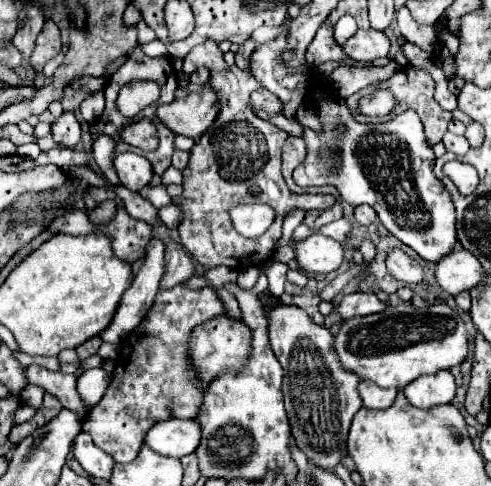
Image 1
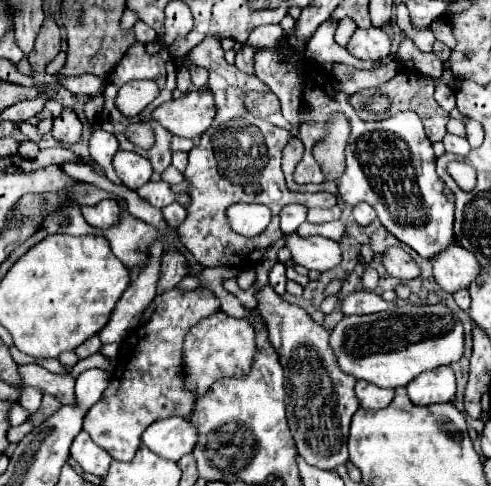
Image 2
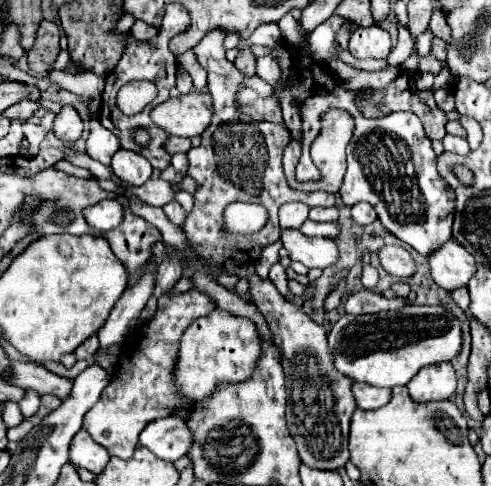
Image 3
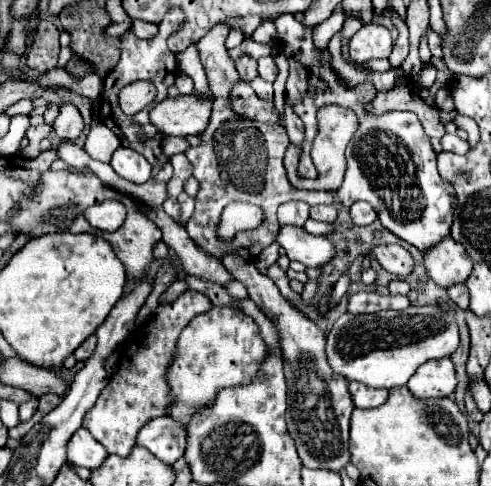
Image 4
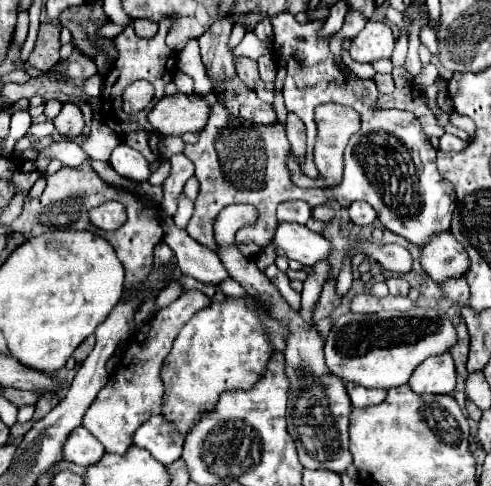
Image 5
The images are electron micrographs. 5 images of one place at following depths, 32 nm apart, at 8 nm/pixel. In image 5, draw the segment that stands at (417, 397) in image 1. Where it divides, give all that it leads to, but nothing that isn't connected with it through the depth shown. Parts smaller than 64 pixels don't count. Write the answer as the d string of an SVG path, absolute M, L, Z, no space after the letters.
M450 354L424 360L408 380L408 386L416 394L452 394L456 386L454 360Z

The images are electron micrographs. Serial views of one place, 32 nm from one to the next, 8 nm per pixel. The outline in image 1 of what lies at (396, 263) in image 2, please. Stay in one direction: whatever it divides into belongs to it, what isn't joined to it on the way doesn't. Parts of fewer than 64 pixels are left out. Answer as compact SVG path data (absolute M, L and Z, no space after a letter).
M392 250L386 260L386 266L388 266L388 272L404 284L422 284L424 282L424 268L402 250Z

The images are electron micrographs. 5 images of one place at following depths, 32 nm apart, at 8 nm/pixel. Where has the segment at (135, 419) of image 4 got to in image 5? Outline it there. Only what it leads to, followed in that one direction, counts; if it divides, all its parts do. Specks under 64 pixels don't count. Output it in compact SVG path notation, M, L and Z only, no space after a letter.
M186 290L176 302L156 312L156 316L146 324L146 332L140 332L140 330L136 332L134 336L136 342L134 346L126 348L122 356L122 364L115 372L117 374L109 378L106 386L98 392L98 398L94 400L94 404L84 414L82 426L88 428L90 434L102 442L106 452L124 456L126 450L132 446L132 432L136 432L136 428L140 428L140 424L144 424L150 416L162 414L164 382L160 378L160 372L162 372L164 360L170 354L172 342L176 340L180 328L194 316L196 310L198 312L204 310L208 302L210 298L204 296L202 292Z

